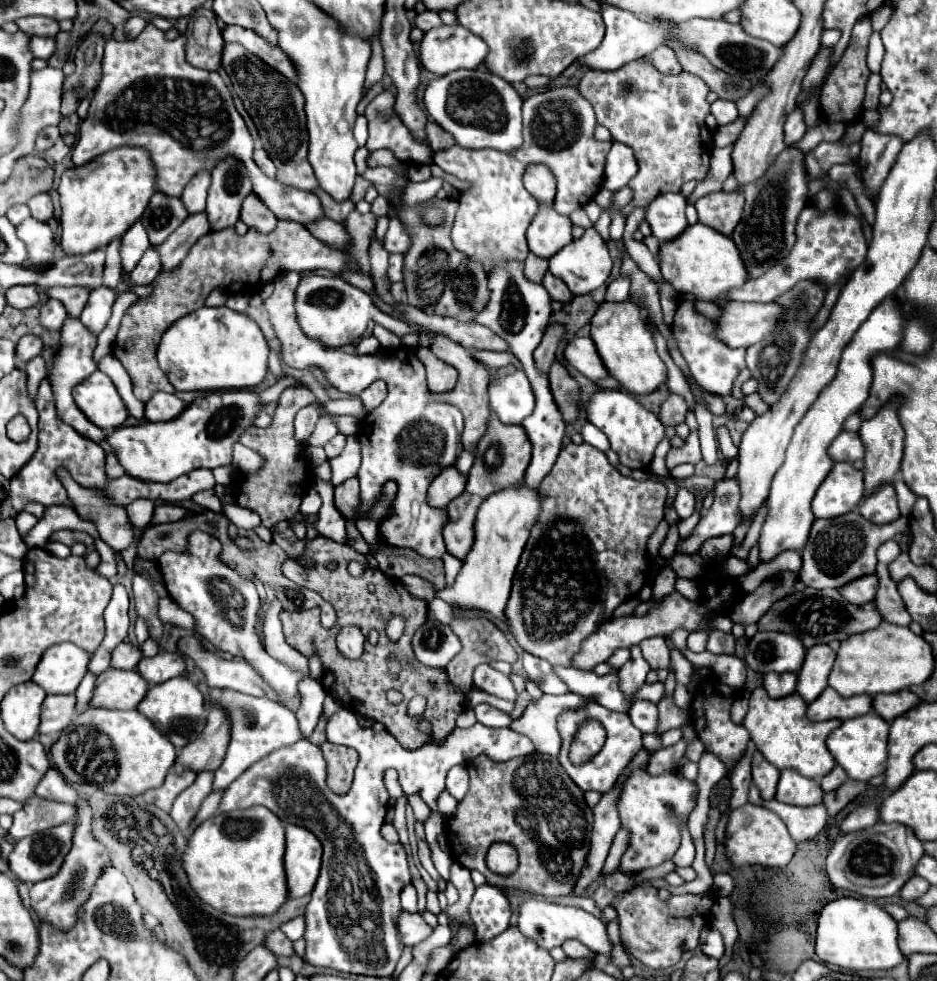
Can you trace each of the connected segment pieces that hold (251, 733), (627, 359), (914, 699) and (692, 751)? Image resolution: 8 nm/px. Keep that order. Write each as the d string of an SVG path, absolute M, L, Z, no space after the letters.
M221 691L219 705L229 713L231 717L231 743L227 749L227 757L221 763L221 767L213 775L213 791L223 791L229 783L233 783L249 765L259 761L261 757L269 755L273 749L293 745L301 739L301 731L297 725L297 717L287 707L273 703L265 697L251 697L237 691Z
M629 301L601 303L591 317L591 339L609 377L619 381L619 389L633 395L647 395L667 383L667 367L657 355L653 337L643 323L643 311Z
M897 691L897 693L889 693L889 695L877 695L877 697L873 697L873 711L877 715L881 715L885 721L891 723L899 715L903 715L909 709L913 709L915 705L919 705L919 701L921 699L911 691Z
M696 736L695 739L689 744L685 751L685 757L690 760L699 760L704 751L704 746L699 738Z

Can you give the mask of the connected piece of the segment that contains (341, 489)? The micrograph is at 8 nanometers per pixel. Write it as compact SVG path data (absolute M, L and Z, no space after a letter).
M351 477L345 483L341 483L339 487L335 487L335 503L345 515L351 515L353 507L359 503L359 485L357 483L359 483L357 477Z

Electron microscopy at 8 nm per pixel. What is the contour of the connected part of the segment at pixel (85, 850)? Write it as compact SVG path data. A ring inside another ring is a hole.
M79 797L75 807L77 807L77 825L75 825L73 845L71 845L69 855L65 857L65 861L55 877L35 883L31 887L31 909L39 915L39 921L45 921L61 931L69 931L77 923L79 911L83 909L85 901L89 899L89 893L93 891L97 877L103 873L103 869L107 869L111 865L109 849L93 833L89 801Z

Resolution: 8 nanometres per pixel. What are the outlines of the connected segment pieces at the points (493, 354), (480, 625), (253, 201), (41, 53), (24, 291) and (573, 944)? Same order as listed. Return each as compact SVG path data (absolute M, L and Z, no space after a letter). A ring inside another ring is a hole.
M471 351L475 355L475 359L483 365L489 367L505 367L505 365L513 365L513 367L521 367L521 363L517 361L515 355L511 353L497 353L497 351Z
M457 613L455 621L451 623L451 629L457 633L457 637L461 639L461 653L457 653L457 657L453 657L449 661L449 665L445 667L447 669L447 675L450 682L461 689L463 693L468 693L469 689L473 686L471 682L473 669L479 665L479 663L491 663L491 661L507 661L507 663L515 663L517 661L517 653L513 649L513 645L509 643L509 639L505 637L503 631L499 631L489 619L483 619L479 615L473 615L473 613Z
M247 195L241 207L241 217L239 217L247 227L257 229L259 233L271 233L277 227L275 215L255 197Z
M31 37L29 49L39 59L49 59L55 51L55 39L53 37Z
M21 285L21 287L11 287L5 291L5 299L9 297L9 305L15 309L29 309L39 303L39 293L33 285Z
M577 940L565 941L562 945L562 949L567 956L572 958L587 958L591 959L591 961L594 961L596 958L596 953L593 953Z

